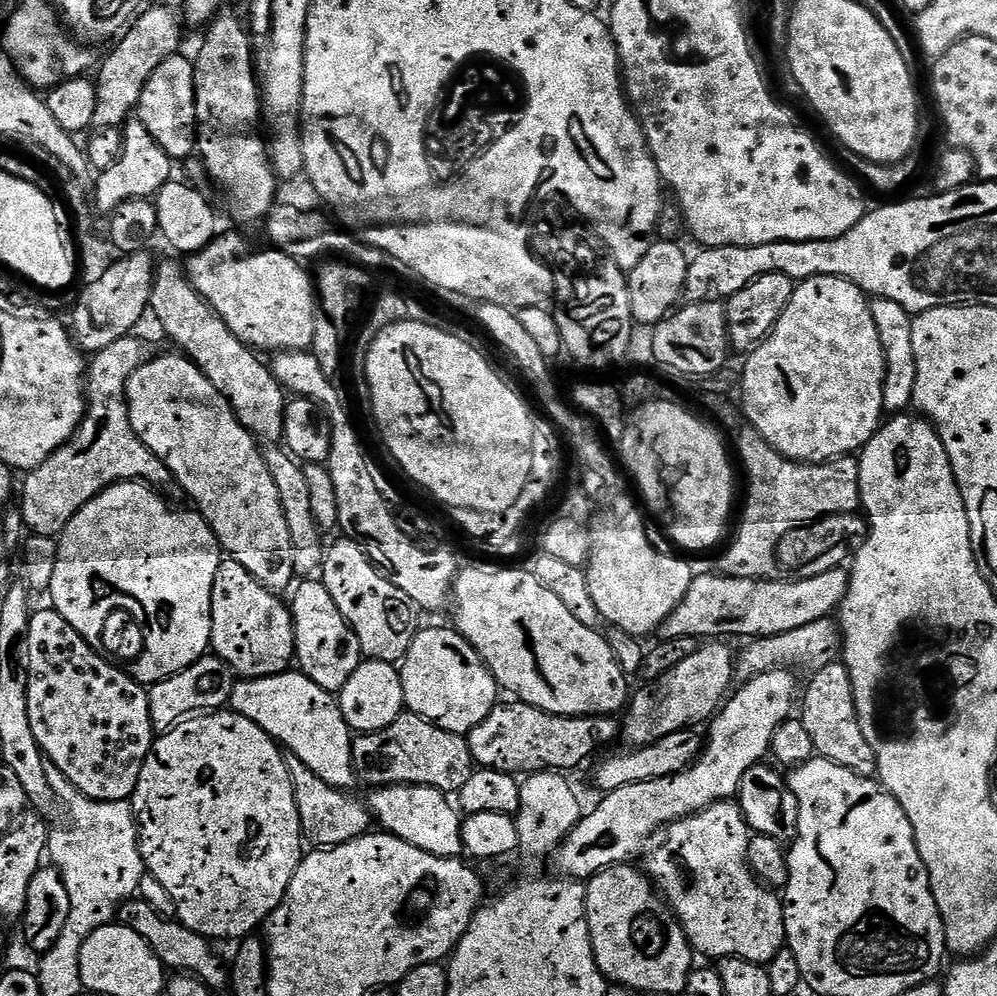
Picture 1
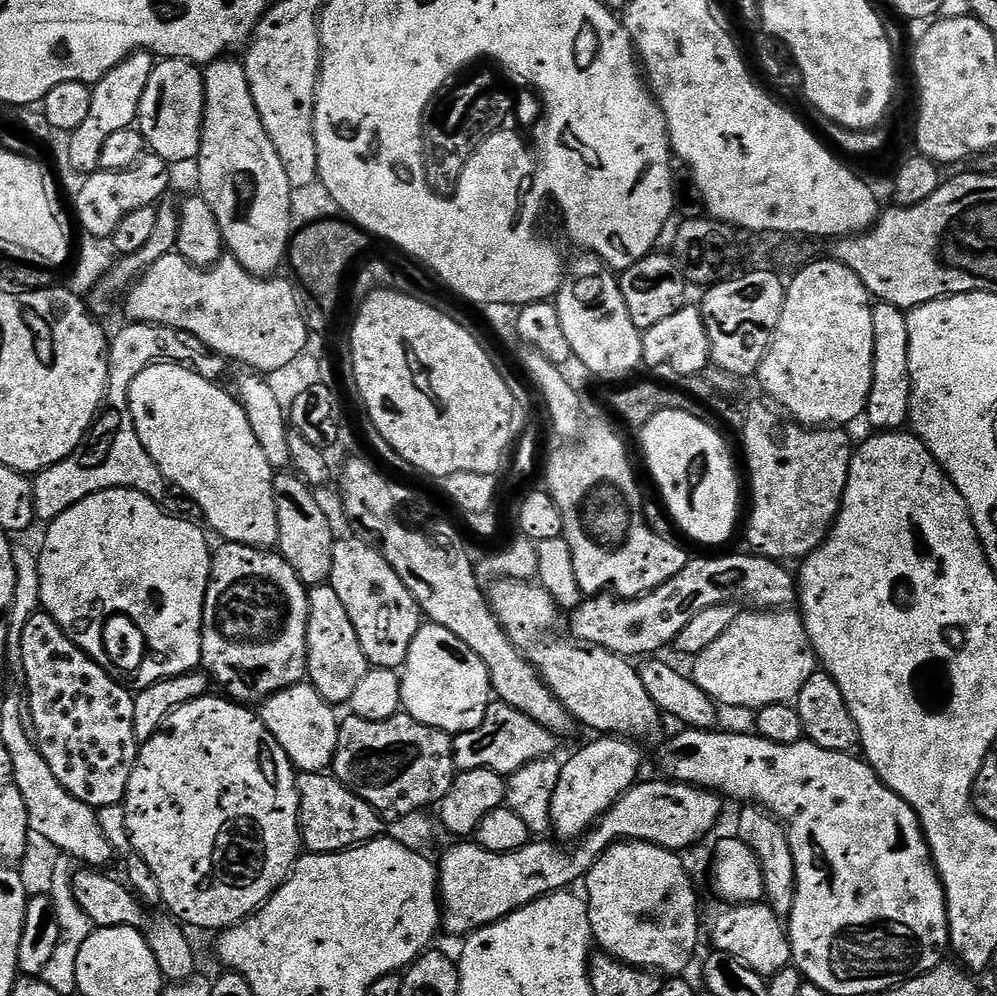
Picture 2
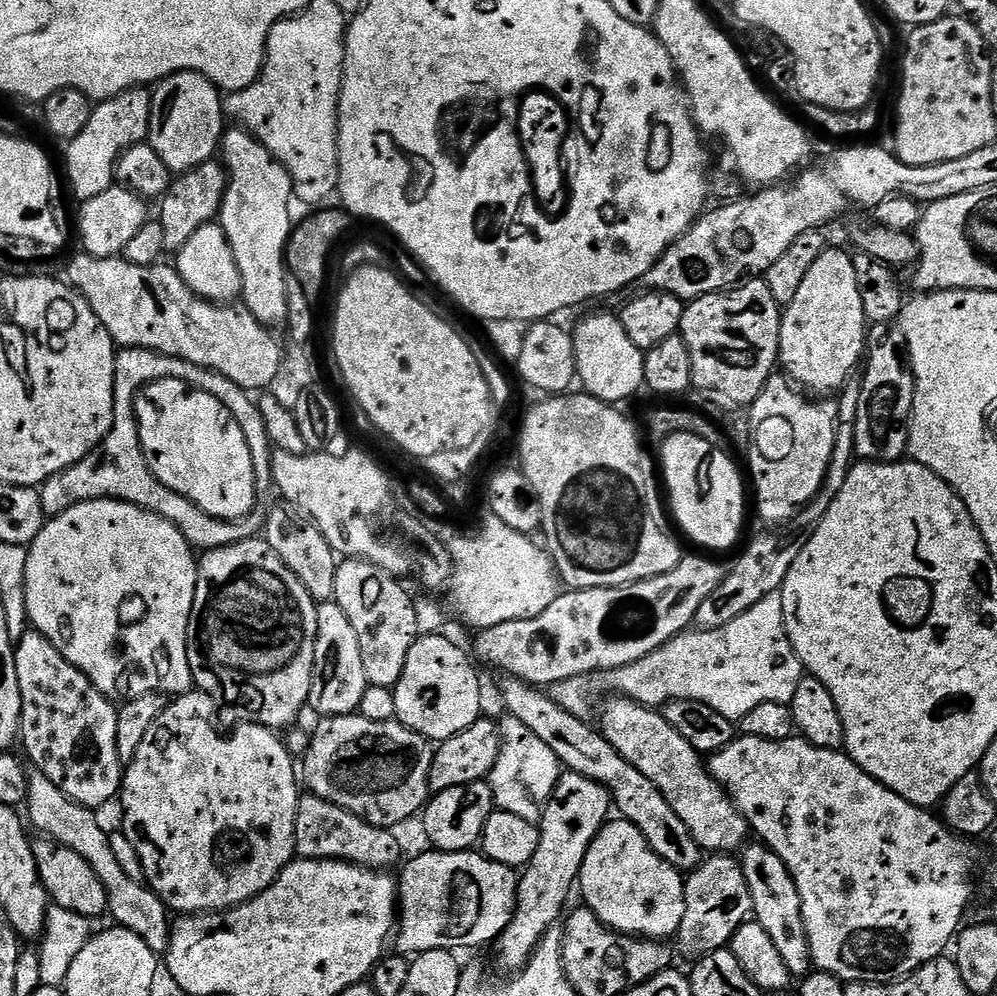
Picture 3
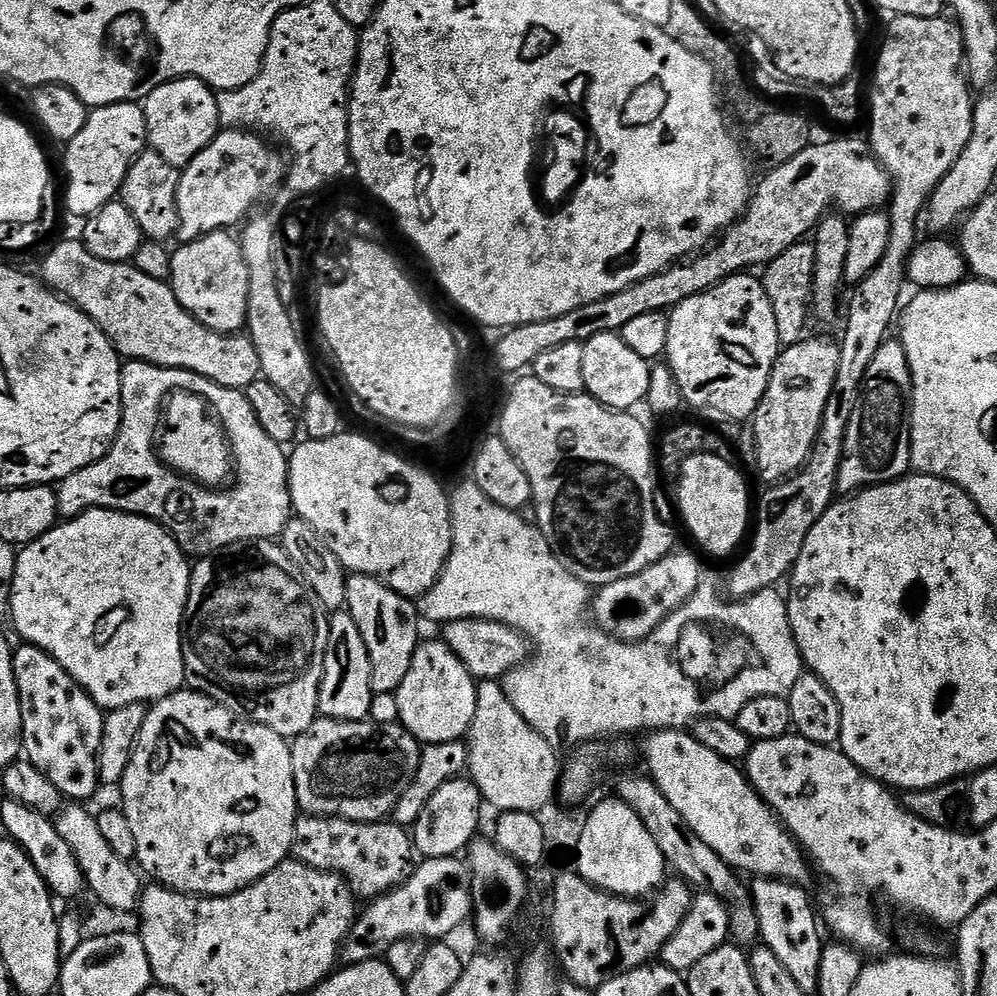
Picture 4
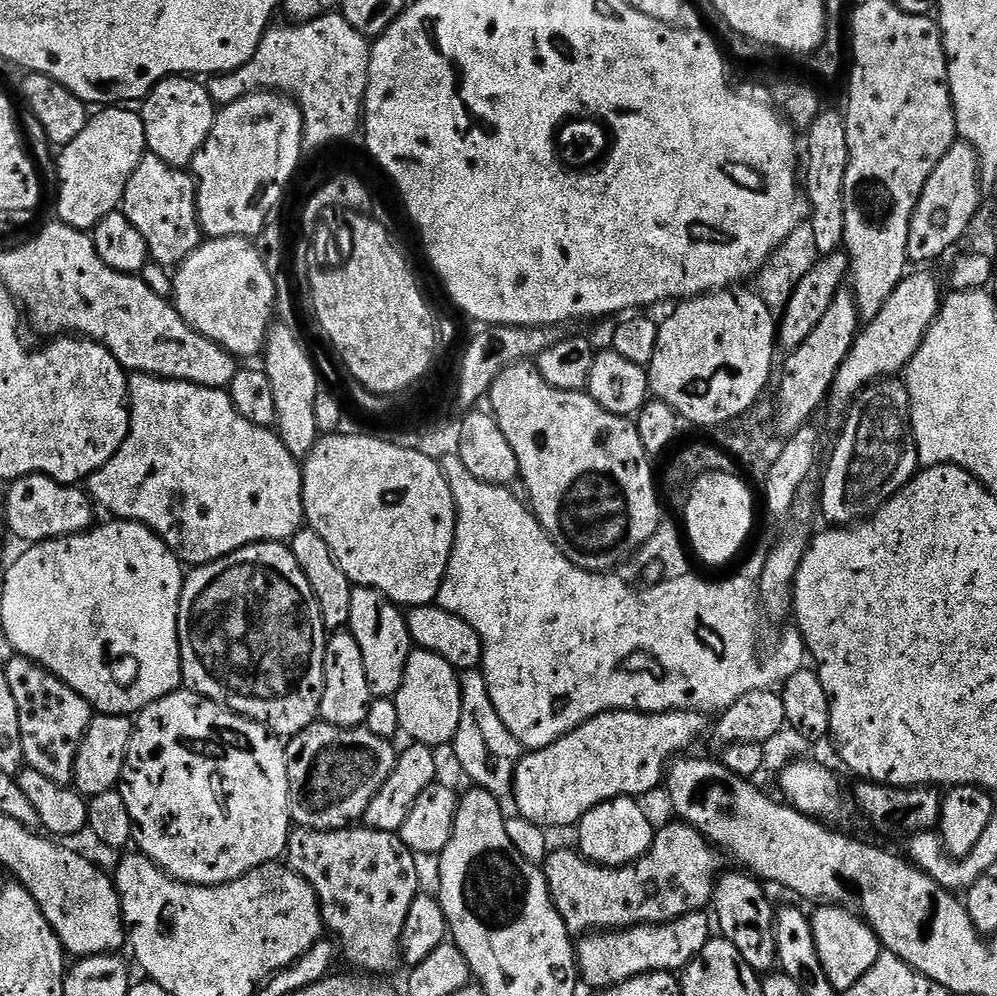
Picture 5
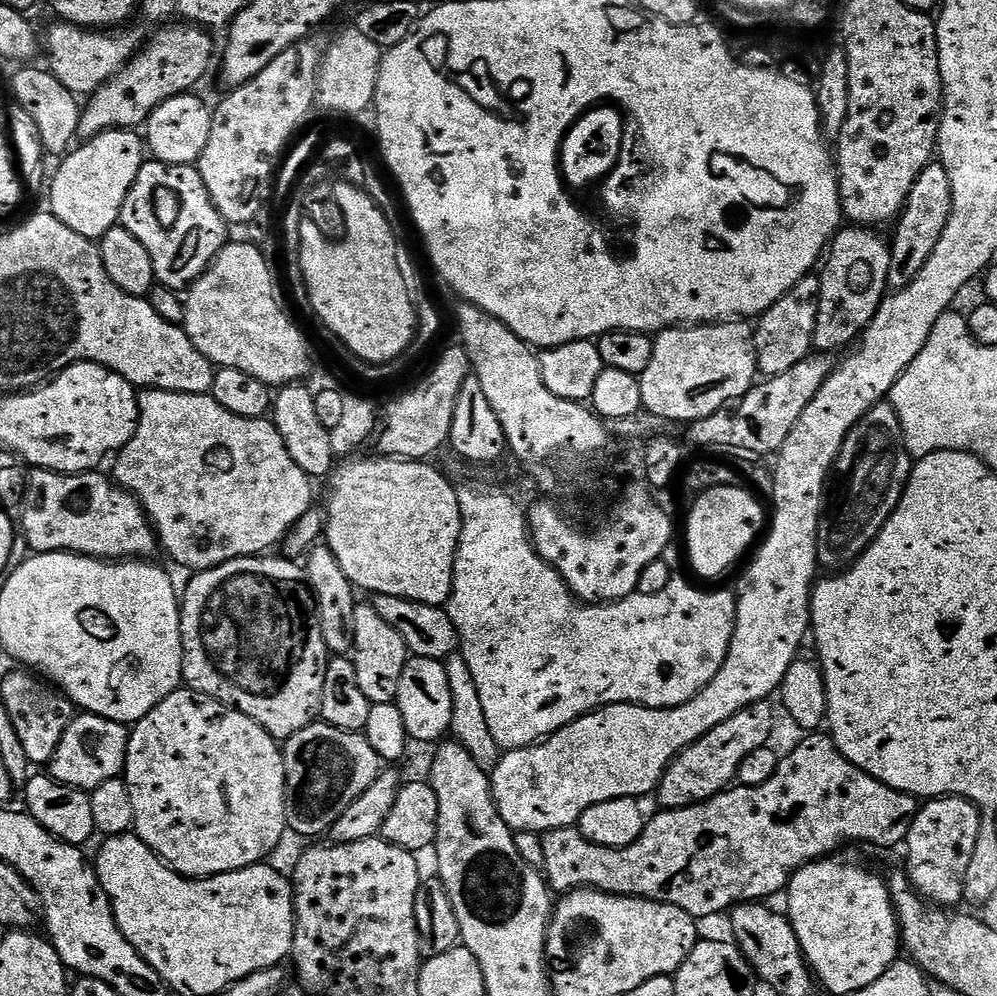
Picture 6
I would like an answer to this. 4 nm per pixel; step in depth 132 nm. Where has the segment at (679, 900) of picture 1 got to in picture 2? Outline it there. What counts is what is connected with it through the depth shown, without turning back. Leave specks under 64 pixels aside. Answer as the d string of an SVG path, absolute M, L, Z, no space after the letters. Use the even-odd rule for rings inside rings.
M767 903L741 904L725 909L725 912L718 913L712 920L711 947L715 951L733 956L735 960L765 978L778 974L778 970L792 964L792 947L788 941L785 921Z

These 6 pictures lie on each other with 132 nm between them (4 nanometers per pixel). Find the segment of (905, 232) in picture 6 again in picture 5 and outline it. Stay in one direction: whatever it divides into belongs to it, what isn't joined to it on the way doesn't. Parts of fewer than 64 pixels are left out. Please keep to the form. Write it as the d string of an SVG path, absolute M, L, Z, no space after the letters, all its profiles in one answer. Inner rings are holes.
M957 142L942 154L938 166L934 166L934 174L926 178L926 186L922 186L922 198L918 198L918 206L914 206L914 214L910 222L910 246L908 259L913 265L928 266L931 260L944 256L964 235L980 208L980 159L972 147Z

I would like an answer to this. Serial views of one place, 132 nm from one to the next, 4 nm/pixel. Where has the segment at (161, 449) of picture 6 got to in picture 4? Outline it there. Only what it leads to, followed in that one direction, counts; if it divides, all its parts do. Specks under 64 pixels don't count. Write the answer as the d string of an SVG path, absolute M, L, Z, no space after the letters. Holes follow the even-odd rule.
M144 360L123 361L120 369L120 381L122 382L122 414L120 415L120 432L116 436L116 440L112 443L112 448L98 462L94 462L90 466L86 466L82 470L78 470L74 474L70 474L66 479L59 481L56 493L56 511L61 517L71 518L73 516L81 516L82 513L88 511L89 508L109 508L115 512L129 512L135 516L145 516L147 520L153 520L156 524L160 524L177 540L181 550L185 556L189 558L203 558L206 556L214 556L218 552L229 548L231 544L246 544L250 540L271 540L275 541L284 532L284 527L289 520L293 519L292 495L288 489L288 456L285 449L278 442L274 442L274 438L270 438L270 434L266 434L266 430L262 430L262 422L258 422L258 418L254 416L254 406L250 406L250 402L246 398L243 390L238 388L227 388L226 386L218 386L210 378L206 378L202 374L194 374L190 370L182 370L181 368L163 368L157 364L147 364ZM189 392L195 396L201 396L206 403L215 412L220 423L224 425L224 433L228 435L228 447L232 449L232 463L234 465L234 488L229 487L227 490L217 490L212 486L197 484L195 480L188 479L187 476L180 475L174 469L169 468L160 458L158 451L158 433L162 428L162 413L166 407L166 401L171 393Z

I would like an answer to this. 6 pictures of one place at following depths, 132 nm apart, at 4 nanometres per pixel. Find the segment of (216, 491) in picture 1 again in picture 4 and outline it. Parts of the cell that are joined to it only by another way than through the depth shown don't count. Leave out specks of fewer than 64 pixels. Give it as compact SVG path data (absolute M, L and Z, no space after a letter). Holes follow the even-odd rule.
M189 392L169 395L162 413L162 435L158 440L158 451L161 460L169 468L195 480L197 484L224 486L229 483L234 472L232 449L228 447L224 425L201 396Z

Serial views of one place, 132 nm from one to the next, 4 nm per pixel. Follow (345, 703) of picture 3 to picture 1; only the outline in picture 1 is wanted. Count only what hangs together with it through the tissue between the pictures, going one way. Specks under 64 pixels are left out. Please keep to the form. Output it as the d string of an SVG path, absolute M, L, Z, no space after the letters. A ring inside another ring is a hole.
M301 579L291 596L290 607L296 643L295 663L299 671L318 686L322 686L322 690L338 694L344 689L346 682L350 682L350 674L354 674L354 670L358 670L362 663L358 634L354 634L346 618L342 618L342 610L338 610L334 598L330 598L330 590L326 590L323 579Z

